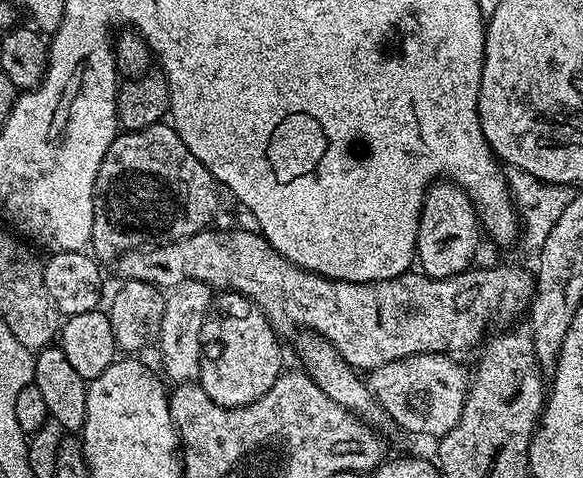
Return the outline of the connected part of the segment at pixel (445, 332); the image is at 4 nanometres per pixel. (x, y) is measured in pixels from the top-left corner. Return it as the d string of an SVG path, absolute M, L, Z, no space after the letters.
M207 228L199 234L175 242L163 242L153 248L129 250L117 259L116 266L123 279L153 282L159 288L170 288L180 282L203 282L218 292L242 294L266 315L275 335L283 336L293 326L303 326L306 329L303 331L332 343L342 359L358 372L369 372L380 368L380 364L392 364L392 360L413 354L454 356L459 353L457 350L470 350L487 337L486 329L493 322L510 324L517 314L525 315L534 298L535 275L518 266L490 266L487 270L471 268L447 278L427 278L421 272L407 272L398 278L379 282L341 282L292 264L253 229L214 229Z

